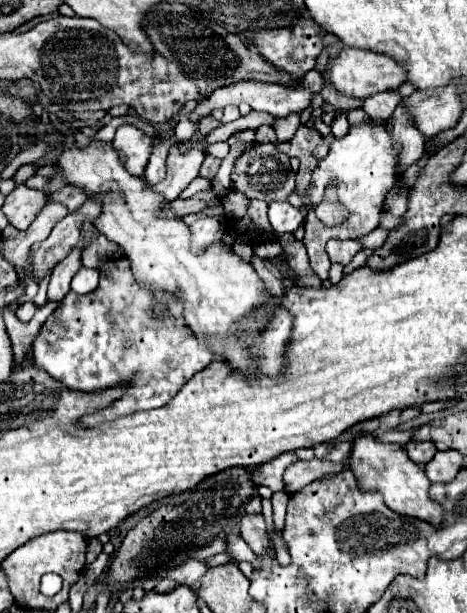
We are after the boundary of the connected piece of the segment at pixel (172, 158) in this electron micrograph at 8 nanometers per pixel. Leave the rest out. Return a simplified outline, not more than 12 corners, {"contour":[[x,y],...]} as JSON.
{"contour":[[194,141],[170,147],[164,181],[148,185],[174,201],[204,161]]}

